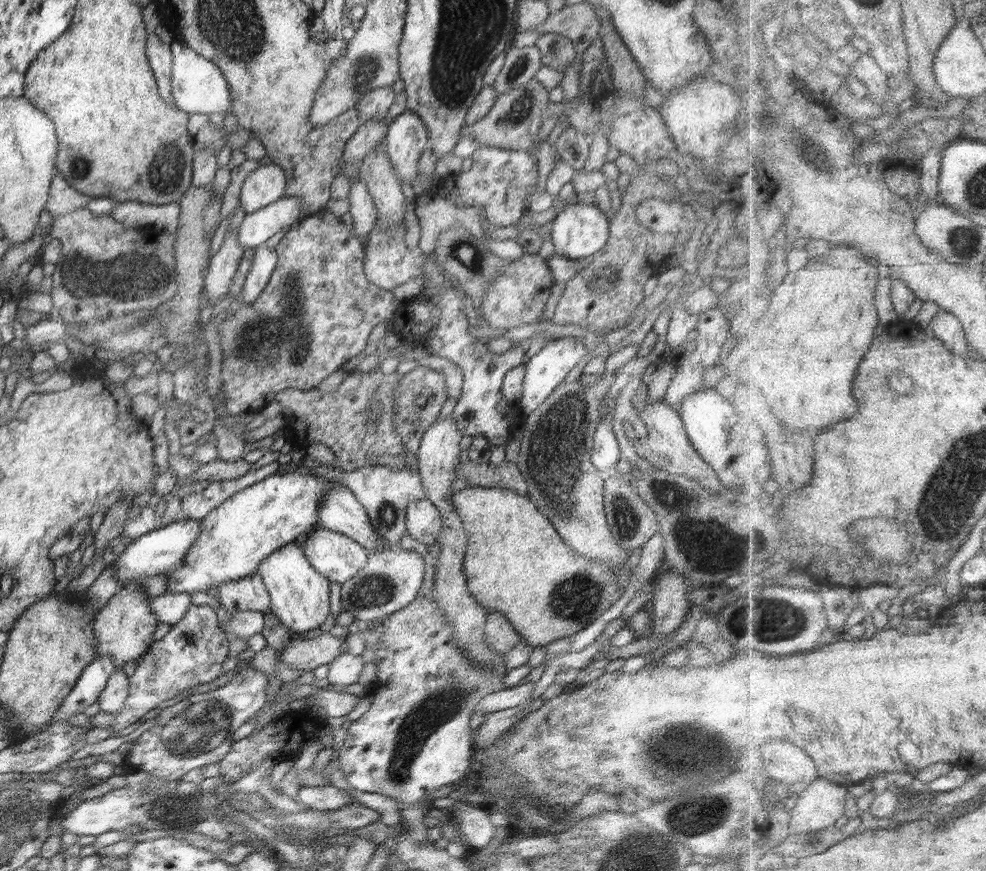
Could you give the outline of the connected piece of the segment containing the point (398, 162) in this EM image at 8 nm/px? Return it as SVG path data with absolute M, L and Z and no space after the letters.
M406 108L404 113L397 116L389 125L385 139L387 140L384 144L386 154L390 158L390 164L398 176L398 180L401 184L411 184L420 173L418 172L418 160L420 160L422 152L432 146L426 124L422 122L422 118L416 112Z

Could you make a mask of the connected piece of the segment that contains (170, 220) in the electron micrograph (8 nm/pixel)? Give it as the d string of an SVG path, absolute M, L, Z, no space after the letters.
M134 200L118 202L110 212L110 217L126 228L144 228L156 226L162 231L174 233L180 222L180 206L178 202L170 204L144 204Z

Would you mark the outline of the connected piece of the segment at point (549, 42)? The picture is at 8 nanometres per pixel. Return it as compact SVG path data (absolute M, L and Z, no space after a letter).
M546 33L540 36L534 45L542 53L542 64L550 66L558 72L564 72L578 58L574 43L559 34Z

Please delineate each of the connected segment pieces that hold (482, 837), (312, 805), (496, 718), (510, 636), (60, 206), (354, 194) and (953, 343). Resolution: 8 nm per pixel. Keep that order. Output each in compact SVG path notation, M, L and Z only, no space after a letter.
M474 805L455 814L457 834L463 838L468 847L479 850L492 842L497 828L491 824L490 811L486 807Z
M327 783L314 788L302 787L294 800L306 805L312 811L334 811L354 803L355 799Z
M517 706L484 715L483 722L472 734L474 751L492 747L504 732L521 720L518 714L522 712L522 709L523 706Z
M497 612L488 613L484 635L490 643L490 649L503 656L523 640L512 623L502 613Z
M56 173L52 177L45 212L50 212L51 218L54 219L60 215L86 207L88 201L90 201L90 197L78 192L74 186L70 186L70 183L66 182L66 179L60 173Z
M359 180L351 186L348 200L350 200L349 212L353 218L353 234L366 248L370 231L377 226L378 222L378 210L376 210L372 195L368 192L366 181Z
M940 310L937 318L932 321L931 326L937 337L939 337L954 354L968 356L970 342L965 330L965 324L956 314Z

